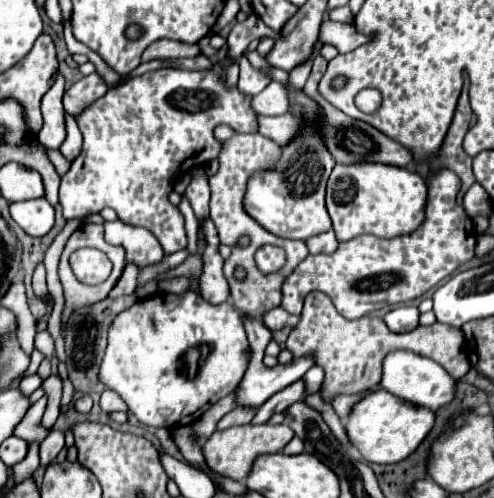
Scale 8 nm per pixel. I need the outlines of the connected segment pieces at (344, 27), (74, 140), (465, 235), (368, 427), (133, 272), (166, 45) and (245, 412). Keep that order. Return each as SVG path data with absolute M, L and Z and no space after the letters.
M324 20L319 30L319 39L322 44L336 46L340 52L350 52L358 48L360 44L371 40L369 36L358 34L354 24L342 24L342 22L332 22L332 20Z
M66 114L66 122L68 122L68 136L66 136L64 144L60 146L60 154L66 160L74 160L82 148L82 134L78 130L78 124L72 120L72 116Z
M448 170L430 172L428 178L426 220L410 234L396 236L394 240L380 240L378 236L356 236L354 240L340 242L336 252L306 256L296 270L282 284L282 308L298 316L306 294L320 290L336 306L344 318L362 318L380 308L380 302L400 304L420 298L440 280L450 276L460 264L474 256L476 230L472 218L462 206L456 204L460 178Z
M376 388L352 406L346 424L346 434L350 444L362 454L366 462L396 464L408 458L418 448L418 444L428 436L432 426L434 426L432 410L406 402L398 396L392 396L384 388Z
M126 264L124 274L120 276L118 284L116 284L116 286L112 288L112 292L110 292L110 298L124 296L124 294L132 294L134 288L136 288L136 276L138 276L138 268L132 266L132 264Z
M158 40L146 48L146 52L142 54L142 62L150 62L156 58L160 58L160 60L194 58L198 54L200 54L198 44L182 44L176 40Z
M240 406L236 410L232 410L230 414L226 414L220 422L218 422L218 430L226 430L230 426L240 426L240 424L248 424L252 422L256 414L256 408L250 408L250 406Z

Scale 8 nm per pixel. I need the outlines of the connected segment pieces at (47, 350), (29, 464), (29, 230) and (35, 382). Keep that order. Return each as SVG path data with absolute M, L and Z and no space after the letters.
M40 330L36 334L36 348L42 350L48 358L54 354L54 338L48 334L48 330Z
M28 442L28 454L26 454L26 458L24 458L22 462L18 462L16 466L12 466L12 470L14 470L14 478L16 478L16 480L24 480L24 478L32 476L34 470L40 466L38 448L40 448L38 442Z
M46 198L12 202L10 216L30 236L44 236L54 226L54 208Z
M30 374L30 376L26 376L22 382L20 382L20 390L22 390L22 394L32 394L40 384L44 382L44 378L40 376L40 374Z

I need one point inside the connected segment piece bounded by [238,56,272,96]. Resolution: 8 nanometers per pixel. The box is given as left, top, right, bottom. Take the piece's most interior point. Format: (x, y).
(251, 81)

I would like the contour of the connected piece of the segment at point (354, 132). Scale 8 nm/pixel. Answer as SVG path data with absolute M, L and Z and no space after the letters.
M316 56L316 58L314 58L312 72L310 72L310 78L308 78L308 82L306 82L304 92L306 92L308 96L312 96L314 100L318 100L318 102L324 106L324 110L326 110L326 116L324 116L324 120L322 120L322 134L324 134L326 146L328 146L328 150L332 152L334 160L340 162L340 164L382 162L382 164L392 164L392 166L402 166L402 168L406 168L408 164L412 164L412 152L410 152L408 148L402 148L402 144L398 144L396 140L390 140L386 134L382 134L382 132L376 130L374 126L346 116L342 110L334 108L328 100L322 98L322 94L318 92L318 82L320 82L322 74L326 72L326 64L328 64L328 62L326 62L322 56Z

